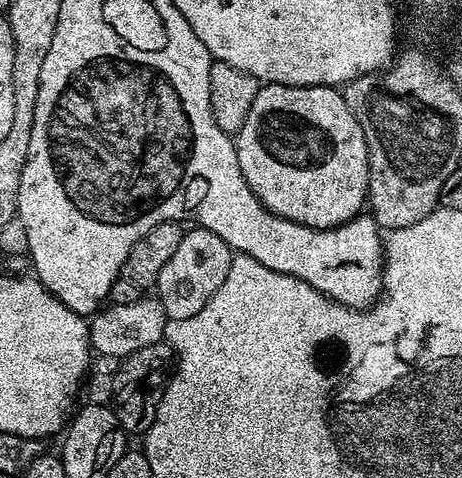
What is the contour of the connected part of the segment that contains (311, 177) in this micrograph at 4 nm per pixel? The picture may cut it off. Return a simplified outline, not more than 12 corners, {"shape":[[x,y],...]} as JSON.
{"shape":[[262,84],[236,158],[269,212],[363,211],[368,146],[337,87]]}

